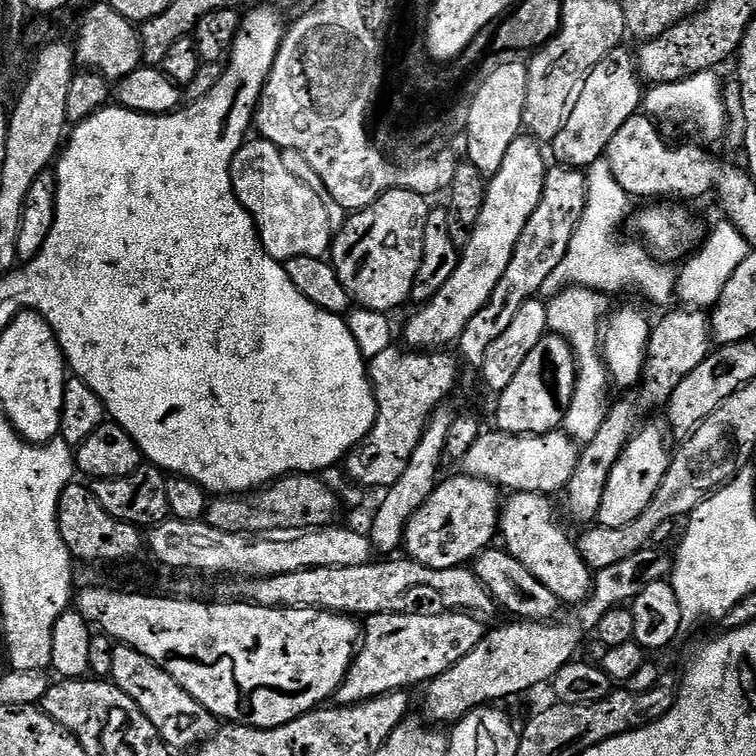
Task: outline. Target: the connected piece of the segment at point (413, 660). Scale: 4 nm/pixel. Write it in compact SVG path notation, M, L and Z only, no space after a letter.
M379 612L377 616L367 617L362 624L358 651L342 686L336 691L335 703L340 706L360 704L387 692L411 689L411 684L427 685L482 642L486 625L480 620L483 619L471 612L443 612L433 616Z

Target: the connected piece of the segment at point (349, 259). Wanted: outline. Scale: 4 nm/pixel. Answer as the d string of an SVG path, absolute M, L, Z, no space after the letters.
M398 187L381 191L375 202L361 212L351 213L333 235L330 263L336 269L336 277L342 286L346 286L360 308L392 314L395 308L411 301L414 277L418 274L418 266L422 266L422 238L426 238L426 222L430 211L430 204L424 199L421 193L411 188Z

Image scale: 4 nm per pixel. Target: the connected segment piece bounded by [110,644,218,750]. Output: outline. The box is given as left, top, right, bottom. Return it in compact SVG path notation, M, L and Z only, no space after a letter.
M116 644L110 680L140 707L146 718L150 718L169 749L195 749L216 733L217 717L213 716L210 710L206 710L206 706L202 706L202 702L198 702L182 685L174 682L174 678L166 674L162 666L138 654L138 650L125 644Z

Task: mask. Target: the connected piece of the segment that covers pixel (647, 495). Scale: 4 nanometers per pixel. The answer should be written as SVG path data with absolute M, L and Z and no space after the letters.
M647 424L632 437L618 458L614 470L610 470L610 478L602 494L599 523L606 526L626 526L626 522L634 522L638 514L642 514L642 510L650 506L650 498L654 498L658 486L662 486L662 478L668 469L670 448L668 452L668 444L664 441L665 429L660 429L656 424Z

